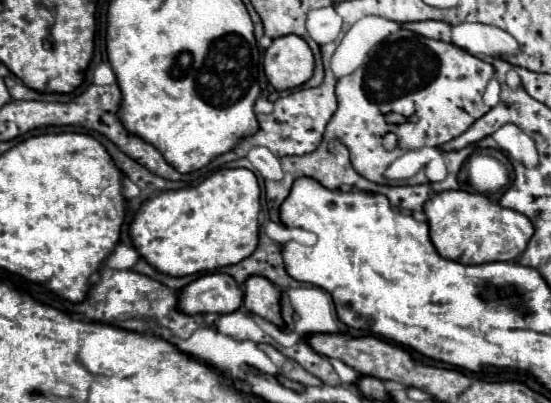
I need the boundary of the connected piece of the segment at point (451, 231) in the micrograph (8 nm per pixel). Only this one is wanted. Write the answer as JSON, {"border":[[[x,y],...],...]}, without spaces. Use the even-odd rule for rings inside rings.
{"border":[[[442,191],[424,203],[424,213],[430,225],[430,237],[438,253],[446,259],[464,265],[478,265],[488,261],[516,261],[524,253],[530,237],[532,223],[518,211],[500,207],[480,193],[468,191]]]}

